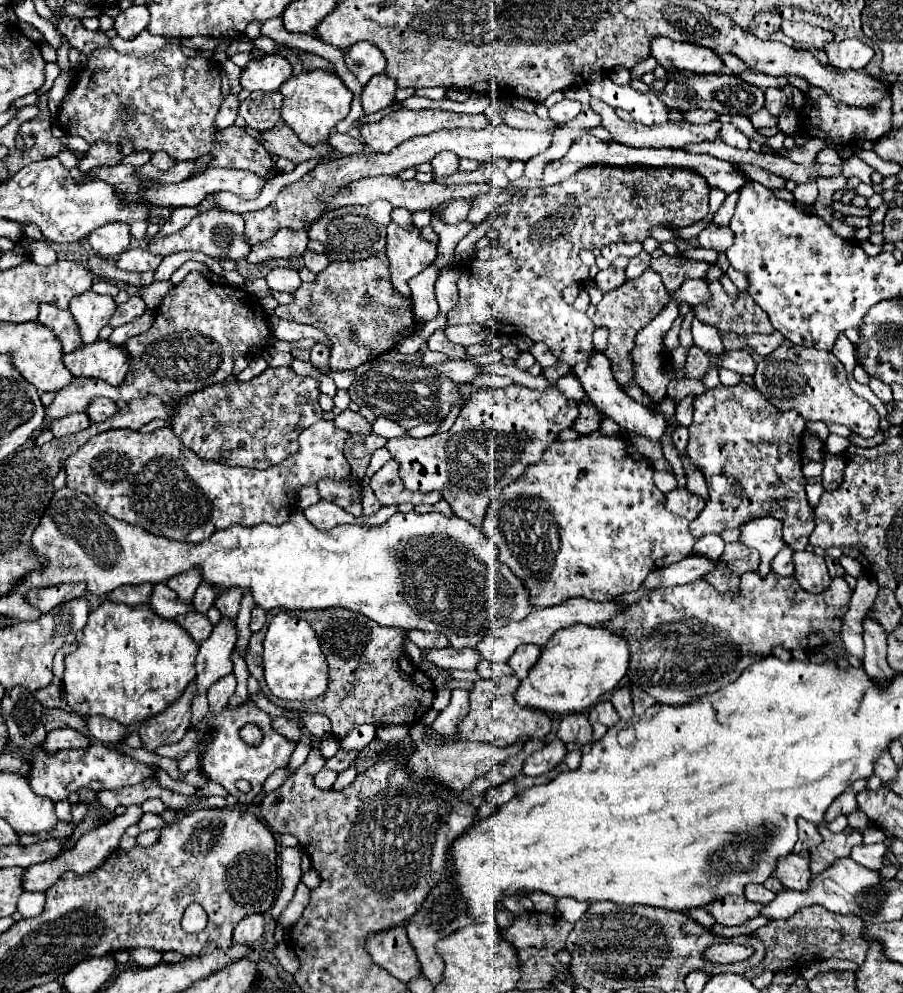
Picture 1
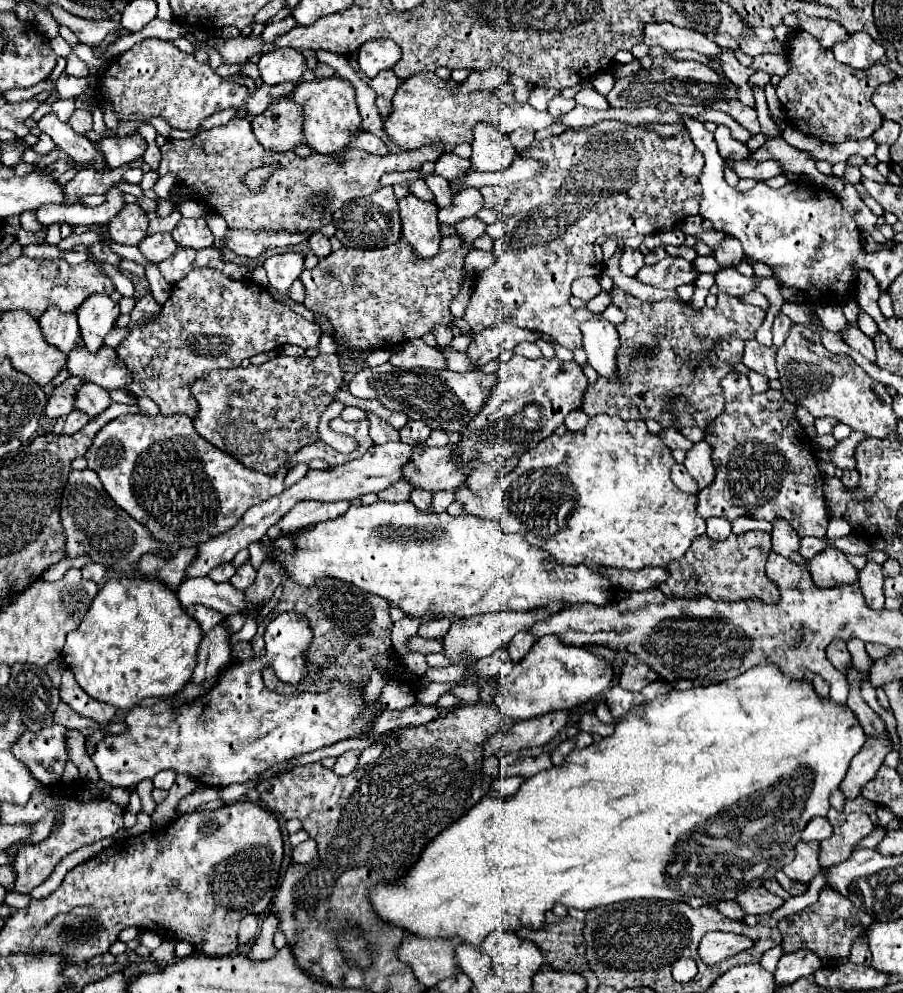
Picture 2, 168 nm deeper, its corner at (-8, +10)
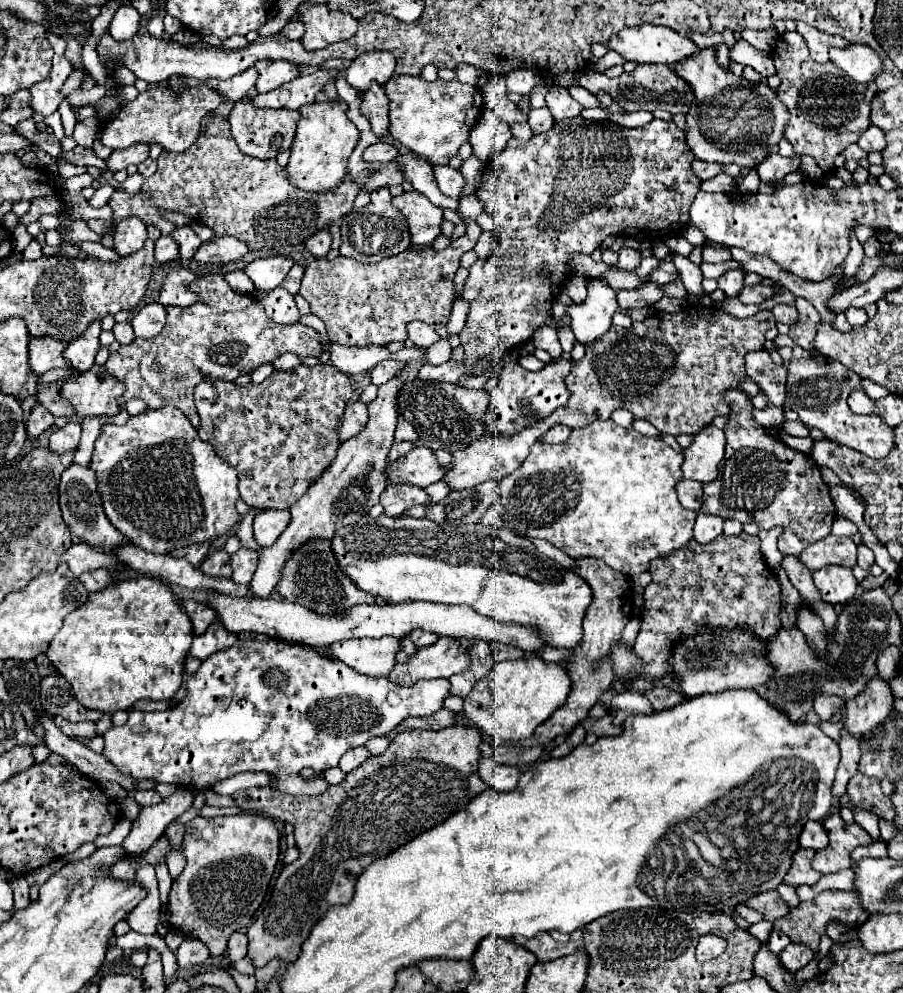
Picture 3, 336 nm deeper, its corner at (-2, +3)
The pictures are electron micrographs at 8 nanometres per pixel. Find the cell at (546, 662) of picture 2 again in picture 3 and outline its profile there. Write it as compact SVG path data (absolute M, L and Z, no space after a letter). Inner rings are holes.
M526 654L518 660L498 662L488 676L478 680L472 692L464 698L464 716L468 716L478 730L492 736L498 744L518 742L530 738L534 728L566 702L568 692L570 678L562 664L544 662Z

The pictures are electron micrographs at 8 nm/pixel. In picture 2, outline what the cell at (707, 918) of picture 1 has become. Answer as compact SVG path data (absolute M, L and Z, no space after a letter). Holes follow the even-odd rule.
M720 901L716 905L716 909L720 913L724 913L724 917L728 917L728 919L742 919L746 915L746 913L740 911L740 905L736 901Z

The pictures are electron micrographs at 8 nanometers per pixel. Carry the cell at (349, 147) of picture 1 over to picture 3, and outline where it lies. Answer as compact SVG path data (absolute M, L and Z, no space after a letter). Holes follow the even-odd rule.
M378 140L376 144L372 144L364 150L364 160L368 160L368 162L388 162L388 160L394 160L396 156L398 156L396 146L382 142L382 140Z

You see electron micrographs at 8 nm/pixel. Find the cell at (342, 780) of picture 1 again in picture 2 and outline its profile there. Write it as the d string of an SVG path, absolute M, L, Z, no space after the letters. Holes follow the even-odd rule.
M374 745L374 747L364 749L364 751L360 753L360 757L358 757L358 767L364 767L364 765L374 763L374 761L380 757L382 751L384 751L384 747L380 747L380 745Z

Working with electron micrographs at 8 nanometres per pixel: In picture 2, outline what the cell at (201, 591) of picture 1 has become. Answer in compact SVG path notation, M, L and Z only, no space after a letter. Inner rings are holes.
M222 563L222 565L214 567L214 569L208 573L208 577L210 577L212 581L216 581L216 583L224 583L224 581L228 581L234 573L236 573L236 569L234 569L230 563Z

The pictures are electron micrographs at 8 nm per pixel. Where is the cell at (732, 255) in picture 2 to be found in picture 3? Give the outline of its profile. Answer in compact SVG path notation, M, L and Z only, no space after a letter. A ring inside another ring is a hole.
M730 270L730 272L722 274L722 276L718 278L718 288L724 290L726 296L736 298L738 292L742 292L742 288L744 288L744 272Z

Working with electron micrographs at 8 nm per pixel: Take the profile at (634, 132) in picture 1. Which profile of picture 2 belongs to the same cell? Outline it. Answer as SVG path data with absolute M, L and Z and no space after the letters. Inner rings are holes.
M600 71L600 73L596 73L596 77L592 77L590 83L594 85L594 89L596 89L600 95L608 95L610 89L614 87L614 79L612 79L610 71Z

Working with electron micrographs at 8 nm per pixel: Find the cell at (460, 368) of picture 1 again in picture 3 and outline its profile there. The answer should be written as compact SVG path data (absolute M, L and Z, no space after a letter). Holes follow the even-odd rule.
M384 360L384 362L376 364L374 370L370 372L370 382L372 382L374 386L382 386L382 384L386 384L390 378L394 378L394 376L400 372L402 366L404 366L404 362Z

